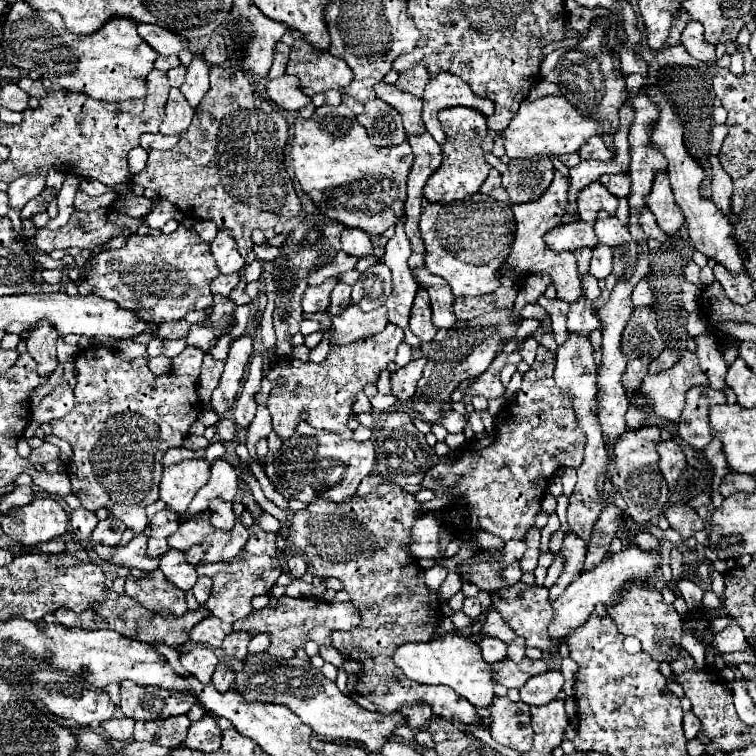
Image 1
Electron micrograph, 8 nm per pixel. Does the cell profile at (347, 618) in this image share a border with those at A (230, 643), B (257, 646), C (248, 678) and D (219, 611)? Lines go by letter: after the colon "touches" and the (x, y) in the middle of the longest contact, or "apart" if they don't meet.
A: touches (244, 631)
B: touches (269, 638)
C: touches (279, 656)
D: touches (242, 618)

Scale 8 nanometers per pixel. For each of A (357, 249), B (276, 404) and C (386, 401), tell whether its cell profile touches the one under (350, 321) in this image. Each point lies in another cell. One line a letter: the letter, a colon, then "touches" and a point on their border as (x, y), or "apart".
A: apart
B: touches (361, 338)
C: apart

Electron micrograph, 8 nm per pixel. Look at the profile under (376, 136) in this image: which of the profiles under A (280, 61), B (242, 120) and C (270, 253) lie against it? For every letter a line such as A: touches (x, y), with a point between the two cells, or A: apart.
A: apart
B: apart
C: apart

